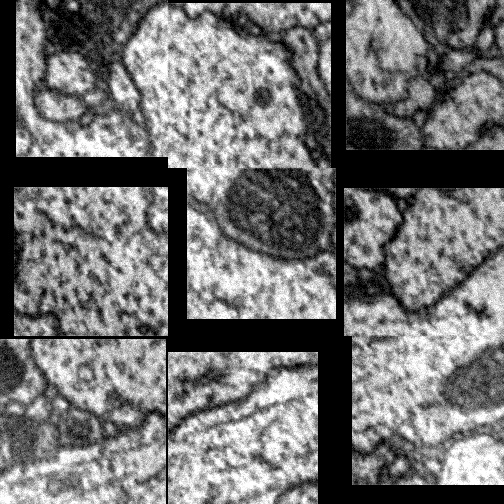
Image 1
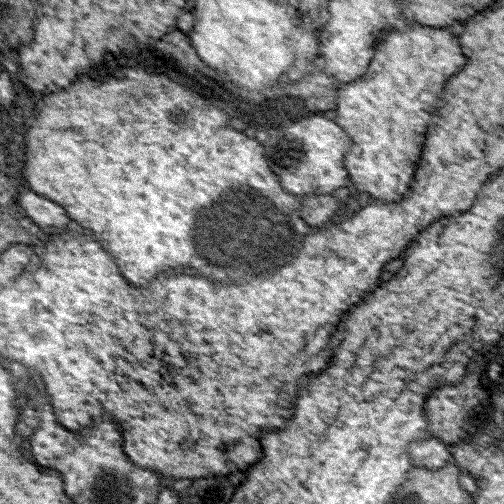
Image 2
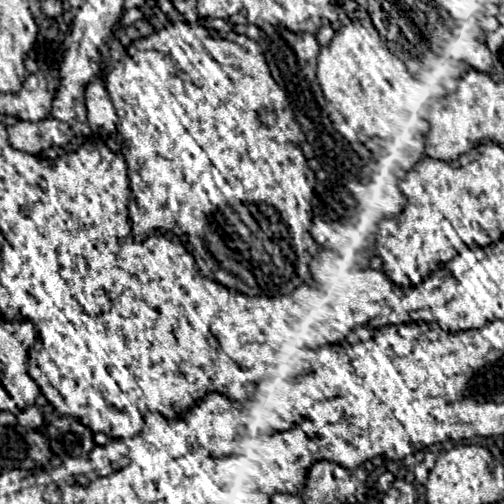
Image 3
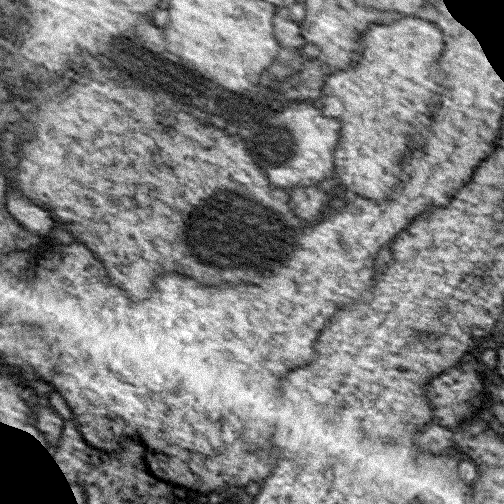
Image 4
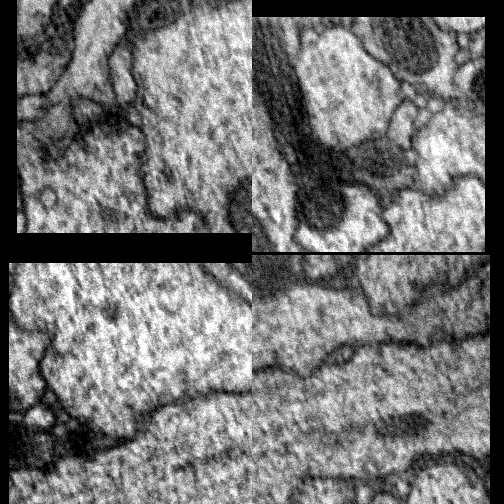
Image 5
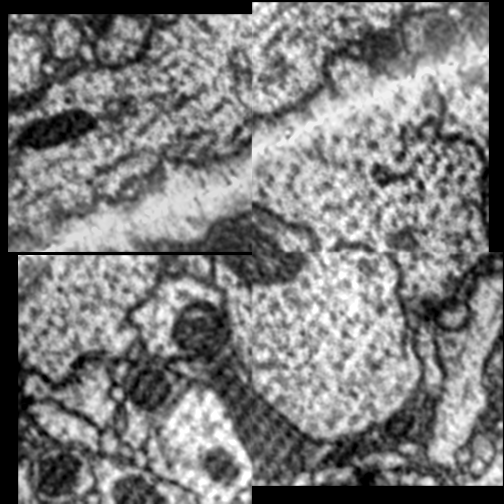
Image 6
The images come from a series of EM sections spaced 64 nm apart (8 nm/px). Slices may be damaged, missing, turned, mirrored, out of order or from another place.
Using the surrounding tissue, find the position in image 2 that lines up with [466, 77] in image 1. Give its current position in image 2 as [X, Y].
[329, 7]

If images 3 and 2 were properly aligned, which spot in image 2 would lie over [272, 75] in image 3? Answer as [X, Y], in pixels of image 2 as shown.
[163, 85]

